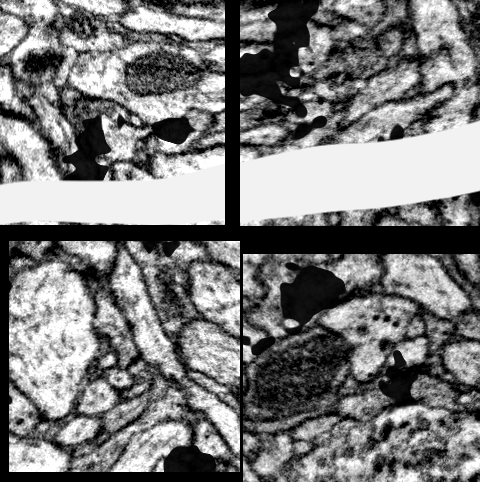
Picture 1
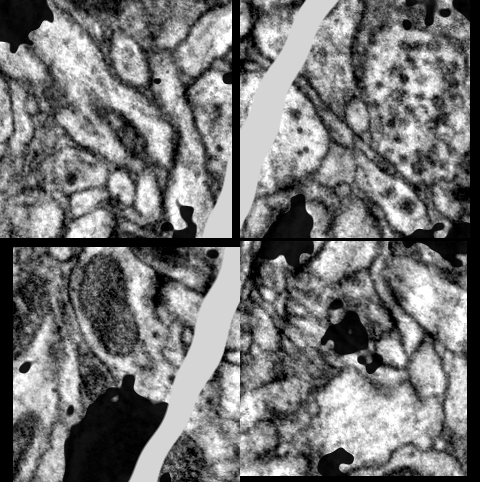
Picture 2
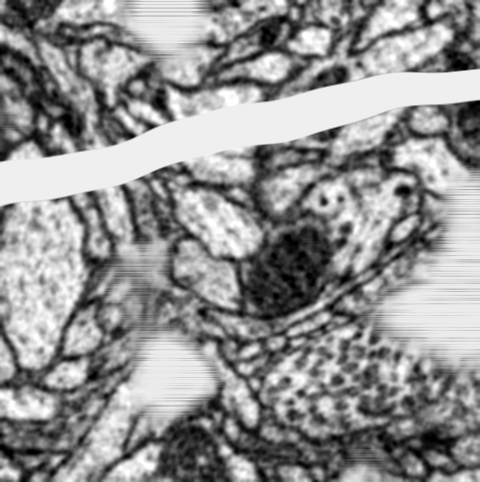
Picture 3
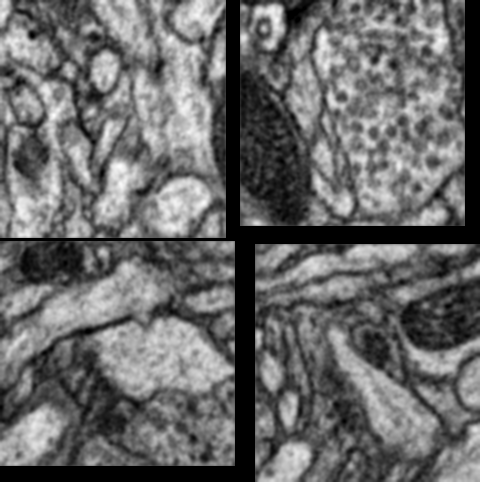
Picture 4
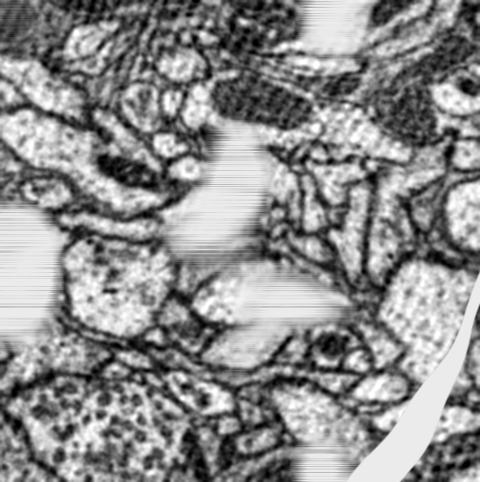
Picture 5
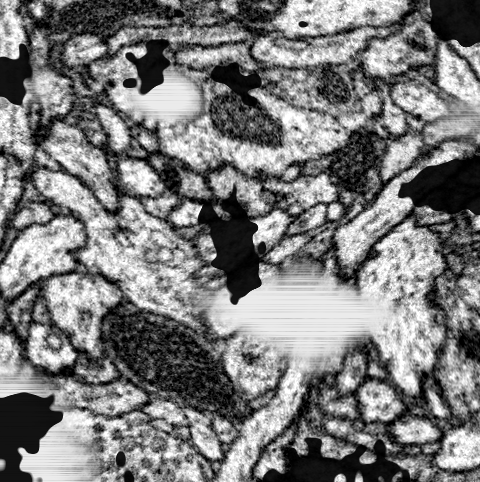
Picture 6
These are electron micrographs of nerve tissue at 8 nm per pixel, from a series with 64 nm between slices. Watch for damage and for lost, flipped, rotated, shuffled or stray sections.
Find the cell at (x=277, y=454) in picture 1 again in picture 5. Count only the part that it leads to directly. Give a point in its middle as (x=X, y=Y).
(x=226, y=426)

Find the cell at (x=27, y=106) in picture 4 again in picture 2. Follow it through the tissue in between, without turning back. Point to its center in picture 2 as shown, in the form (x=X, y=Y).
(x=34, y=215)

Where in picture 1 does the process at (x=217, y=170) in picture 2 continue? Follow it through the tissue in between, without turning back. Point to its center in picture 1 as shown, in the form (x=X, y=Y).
(x=375, y=324)

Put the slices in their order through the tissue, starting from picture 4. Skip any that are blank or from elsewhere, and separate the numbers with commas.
4, 6, 1, 3, 5, 2

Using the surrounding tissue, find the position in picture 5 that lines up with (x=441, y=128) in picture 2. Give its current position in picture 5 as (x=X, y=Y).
(x=137, y=447)

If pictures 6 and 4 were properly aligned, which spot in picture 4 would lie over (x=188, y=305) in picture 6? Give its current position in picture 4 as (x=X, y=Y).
(x=193, y=153)

